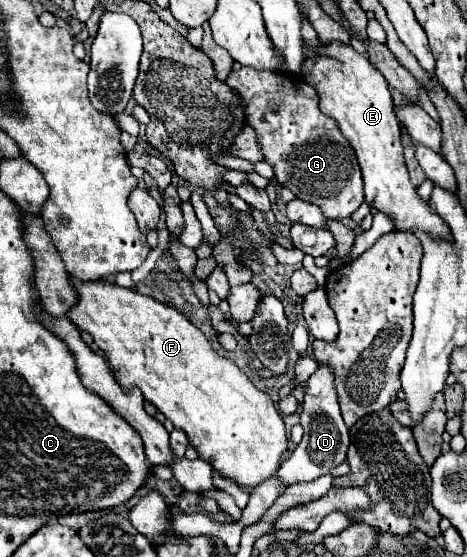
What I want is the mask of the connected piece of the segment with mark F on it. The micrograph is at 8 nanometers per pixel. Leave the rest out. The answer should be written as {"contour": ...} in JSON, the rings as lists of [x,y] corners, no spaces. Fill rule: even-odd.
{"contour":[[[74,279],[74,287],[78,287],[78,307],[74,307],[68,317],[80,331],[92,335],[94,343],[104,351],[106,363],[110,365],[118,383],[126,391],[130,387],[140,387],[146,401],[162,411],[176,429],[186,431],[190,445],[196,447],[200,457],[220,475],[236,481],[244,491],[252,493],[262,481],[276,475],[280,459],[288,449],[282,417],[278,415],[272,399],[258,391],[230,359],[218,355],[198,327],[194,327],[174,307],[168,307],[148,295],[140,295],[134,289],[118,287],[110,281],[82,283]]]}

